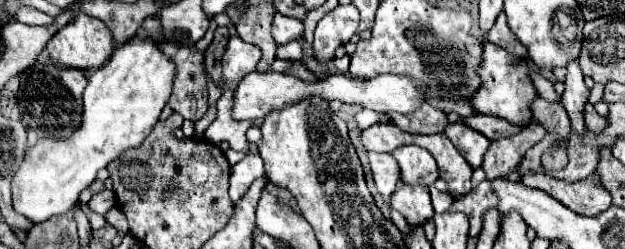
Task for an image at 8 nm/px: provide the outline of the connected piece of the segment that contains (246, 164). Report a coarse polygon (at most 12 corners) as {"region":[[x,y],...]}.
{"region":[[248,153],[230,173],[228,190],[232,202],[248,191],[263,174],[258,153]]}

